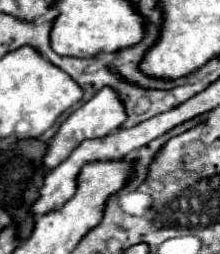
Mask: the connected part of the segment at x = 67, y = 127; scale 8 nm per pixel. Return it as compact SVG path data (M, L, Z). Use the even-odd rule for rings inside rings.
M111 86L101 88L89 102L85 102L81 108L77 108L57 130L57 134L53 136L53 140L49 142L49 152L43 158L45 168L55 168L59 166L59 162L65 162L71 156L71 150L75 150L75 146L79 146L79 142L89 140L89 138L101 138L107 136L109 132L121 128L121 124L127 120L127 112L123 106L123 100L119 98L117 90Z

